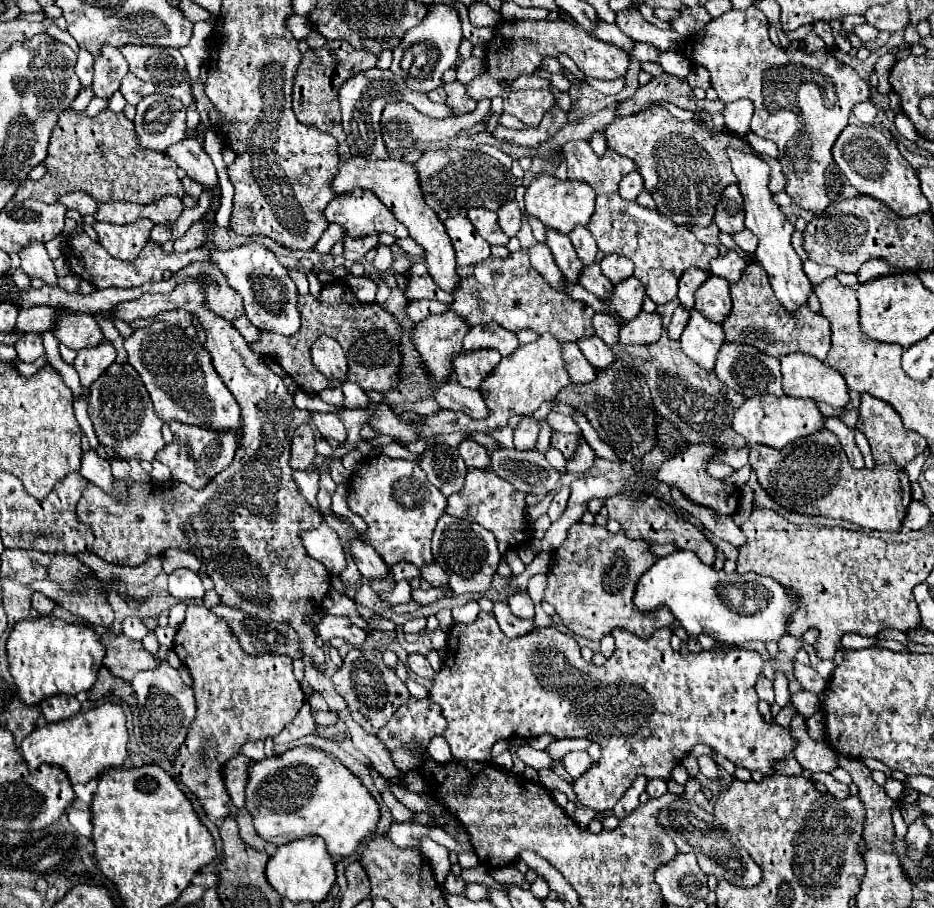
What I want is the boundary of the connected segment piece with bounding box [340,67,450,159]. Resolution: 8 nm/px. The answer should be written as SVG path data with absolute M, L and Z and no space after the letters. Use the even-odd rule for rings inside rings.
M368 69L362 71L358 75L354 75L352 79L348 79L348 83L344 83L344 87L340 89L340 107L342 107L342 125L344 125L344 133L348 137L348 145L352 155L364 155L370 159L388 159L388 149L382 141L382 133L380 133L380 115L386 103L396 103L396 101L408 101L412 103L420 113L428 115L428 117L448 117L450 111L448 107L444 107L442 103L432 103L424 93L412 91L410 87L406 87L404 79L400 75L394 75L390 69L382 71L382 69Z

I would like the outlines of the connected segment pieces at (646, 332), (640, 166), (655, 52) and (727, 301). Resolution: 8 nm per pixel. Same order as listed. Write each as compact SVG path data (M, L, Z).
M642 311L634 321L622 325L618 343L620 345L652 345L662 335L662 317L658 313Z
M652 105L632 117L624 117L624 119L614 119L606 131L604 131L604 137L606 137L606 143L612 151L616 151L618 155L622 157L628 157L636 163L636 171L642 175L644 179L644 189L652 195L652 199L656 201L656 209L666 215L668 219L672 219L676 225L686 225L686 227L708 227L708 223L712 223L714 219L714 211L716 211L716 205L724 193L724 189L732 183L736 183L736 175L732 173L732 167L730 167L730 159L728 159L728 153L726 153L726 147L734 147L738 151L744 151L744 153L752 153L752 155L758 155L760 159L764 159L768 165L770 165L770 183L768 183L768 189L772 193L778 193L778 191L784 191L784 175L782 175L782 167L780 163L774 159L774 157L768 157L764 153L758 153L754 151L742 137L736 139L734 135L724 135L720 133L714 133L710 129L706 129L704 125L698 125L694 121L688 121L688 123L682 123L678 119L674 119L670 115L668 109L664 109L662 105Z
M634 43L632 51L630 51L630 57L638 63L644 63L644 61L654 61L654 63L660 63L660 53L662 49L650 45L650 43Z
M714 275L708 277L702 287L698 287L694 297L696 297L696 309L714 323L720 323L720 319L724 319L724 315L728 315L728 311L732 309L728 281Z

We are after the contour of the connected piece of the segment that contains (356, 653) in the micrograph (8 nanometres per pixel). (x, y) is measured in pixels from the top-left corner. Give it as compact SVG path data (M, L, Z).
M352 649L350 665L344 665L338 673L334 673L332 681L336 691L346 699L354 721L358 721L362 729L372 735L376 735L380 727L384 727L390 721L396 709L410 699L406 685L396 677L392 669L384 665L382 653L378 649Z

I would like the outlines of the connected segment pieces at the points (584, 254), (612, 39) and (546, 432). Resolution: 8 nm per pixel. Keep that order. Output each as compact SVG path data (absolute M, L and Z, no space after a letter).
M576 227L576 231L572 231L572 235L570 235L570 241L572 241L578 257L582 259L584 267L590 267L592 263L596 263L598 247L596 247L596 241L592 239L592 233L586 227Z
M603 20L598 22L594 30L594 35L596 35L598 39L608 41L608 43L620 43L620 47L624 47L626 51L630 51L630 45L632 45L632 41L634 41L634 39L626 37L616 24L608 24Z
M542 419L540 421L542 423L542 429L540 429L540 435L538 435L538 441L536 441L536 451L538 453L546 453L548 451L548 447L550 447L550 433L552 433L552 427L546 423L546 419Z

